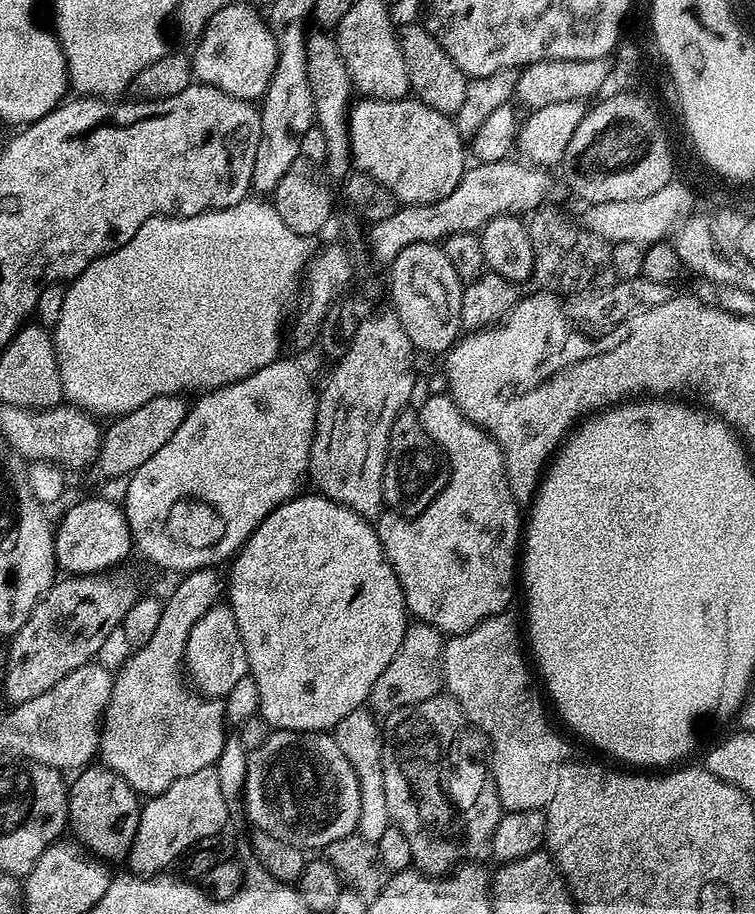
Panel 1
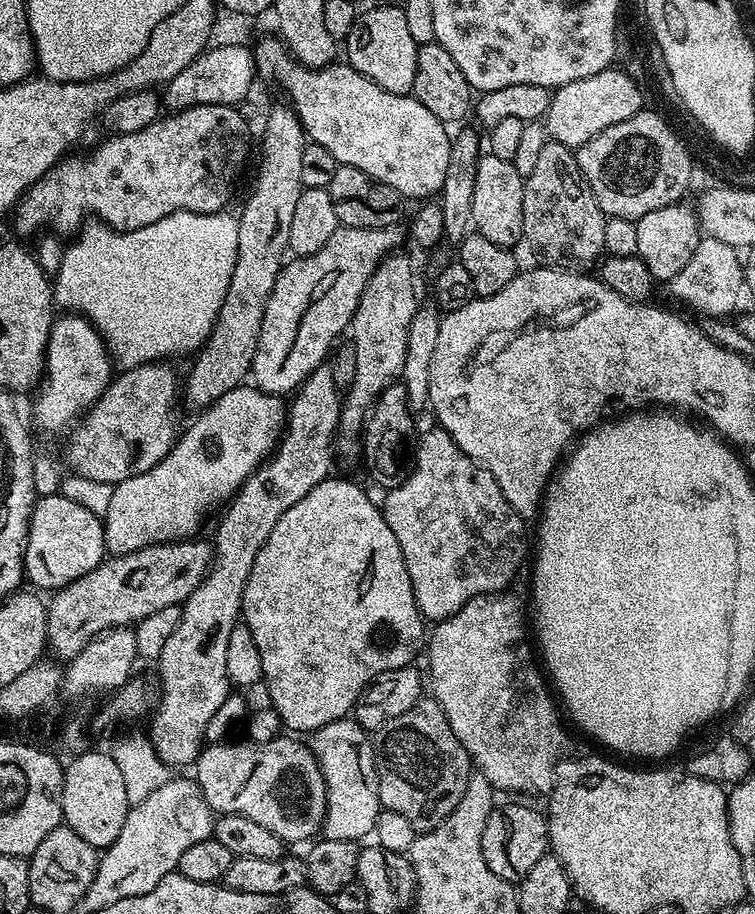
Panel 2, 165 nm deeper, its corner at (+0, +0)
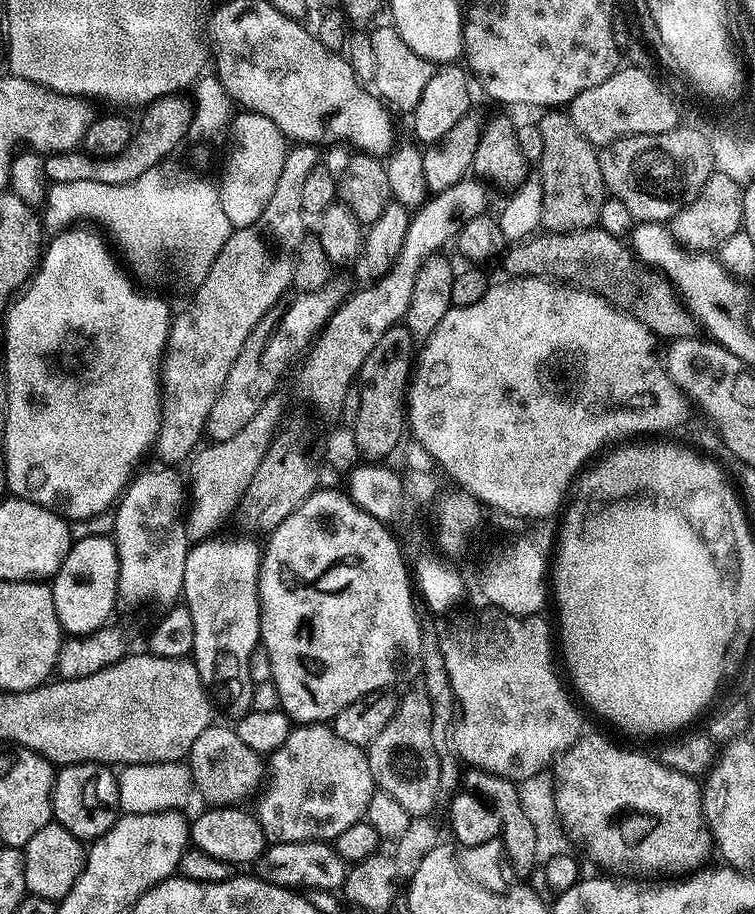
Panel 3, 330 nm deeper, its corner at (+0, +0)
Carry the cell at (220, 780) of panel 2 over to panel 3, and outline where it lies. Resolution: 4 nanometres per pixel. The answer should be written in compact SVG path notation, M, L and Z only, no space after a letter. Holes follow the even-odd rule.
M219 722L209 724L202 734L198 734L194 746L188 751L186 763L192 772L195 791L201 792L212 806L239 805L244 802L240 800L254 795L256 791L259 793L266 780L265 757L246 746L246 742L238 738L235 727L223 728Z

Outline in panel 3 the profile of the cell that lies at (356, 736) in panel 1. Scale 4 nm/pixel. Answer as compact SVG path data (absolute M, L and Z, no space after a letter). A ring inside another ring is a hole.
M327 723L301 724L293 727L290 738L286 738L280 749L271 753L270 783L267 788L262 794L264 798L260 802L258 819L264 828L265 841L273 844L301 844L304 840L336 841L342 830L367 817L370 798L373 792L377 791L376 783L370 774L367 751L354 746L354 742L338 738L336 731Z

